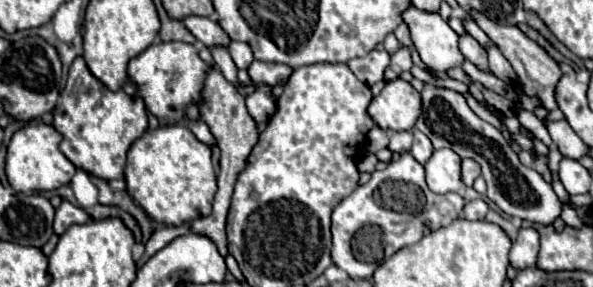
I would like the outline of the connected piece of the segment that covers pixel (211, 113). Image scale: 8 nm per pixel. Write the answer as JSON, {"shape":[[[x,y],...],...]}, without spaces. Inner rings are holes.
{"shape":[[[210,67],[202,95],[204,95],[204,103],[200,105],[202,121],[210,127],[210,131],[212,131],[216,143],[218,143],[218,149],[220,149],[218,167],[220,167],[220,171],[218,171],[218,191],[216,191],[216,197],[214,197],[212,215],[208,215],[204,219],[190,221],[190,231],[198,231],[198,235],[210,235],[210,239],[214,239],[214,245],[218,247],[220,255],[226,257],[228,249],[226,249],[226,231],[224,231],[224,227],[226,227],[230,197],[232,197],[236,177],[246,167],[246,159],[248,159],[252,147],[258,141],[258,129],[256,129],[256,121],[246,111],[244,97],[236,91],[236,87],[232,83],[228,83],[224,79],[224,75],[218,69]]]}

